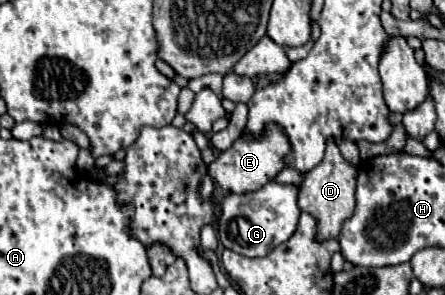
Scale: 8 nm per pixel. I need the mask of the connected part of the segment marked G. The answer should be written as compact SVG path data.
M271 182L251 194L229 194L221 204L221 218L217 224L217 236L221 244L237 254L255 258L267 256L275 246L291 238L297 228L301 210L297 206L299 186Z

